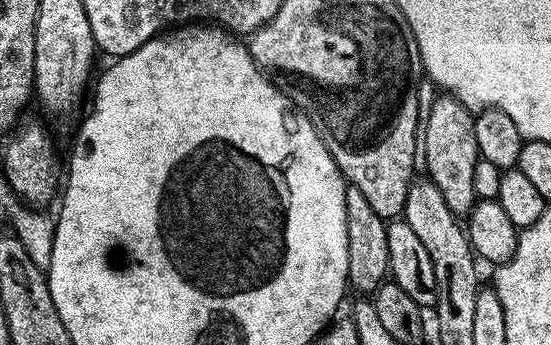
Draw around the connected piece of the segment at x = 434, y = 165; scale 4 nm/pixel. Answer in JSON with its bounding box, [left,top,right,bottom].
[424,95,481,215]

